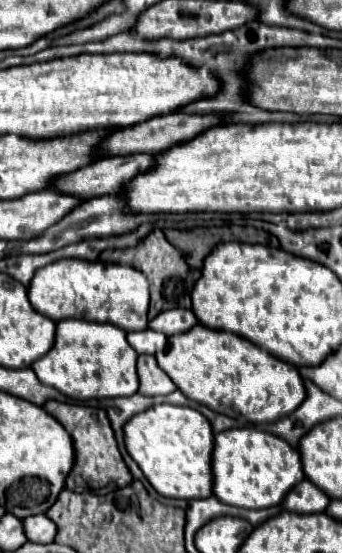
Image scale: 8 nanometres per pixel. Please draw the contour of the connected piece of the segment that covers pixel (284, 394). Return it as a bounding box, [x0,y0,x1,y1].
[157,325,305,423]

